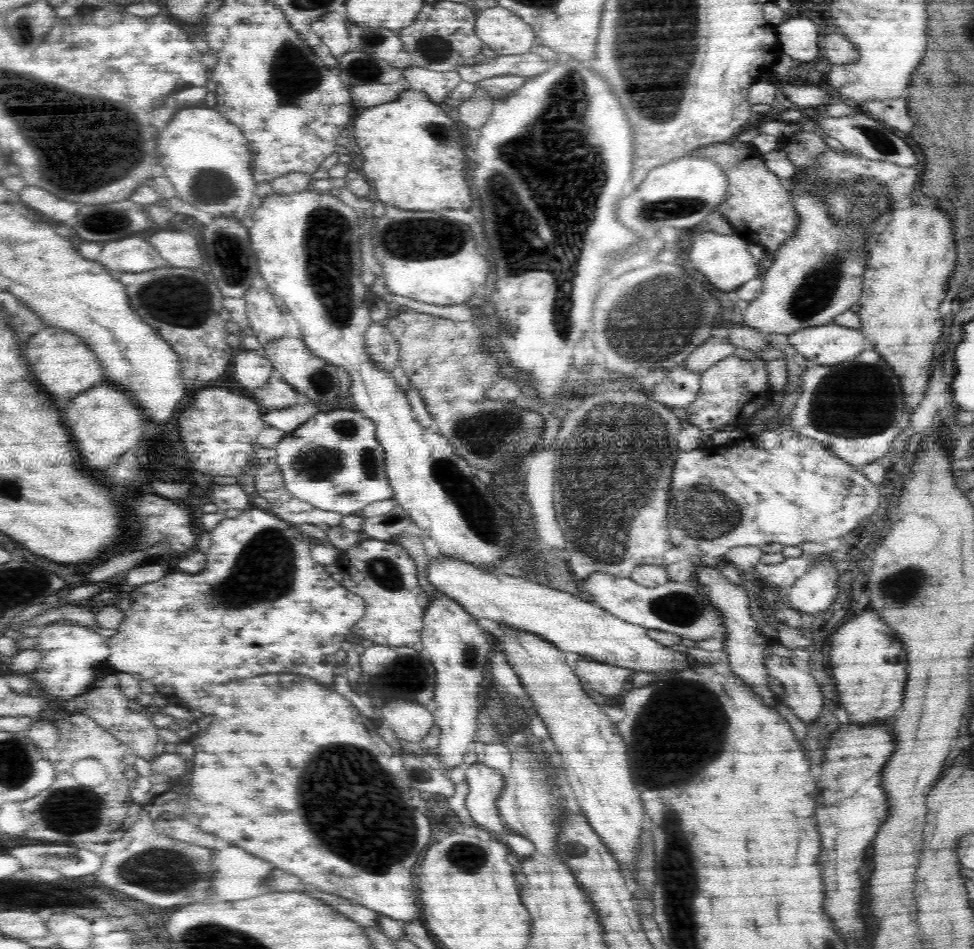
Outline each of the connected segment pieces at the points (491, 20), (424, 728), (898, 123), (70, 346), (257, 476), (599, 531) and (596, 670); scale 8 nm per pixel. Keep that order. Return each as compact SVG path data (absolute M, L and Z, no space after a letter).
M497 5L477 11L476 36L497 55L519 55L537 46L534 29L511 10Z
M386 702L380 712L394 729L397 738L411 743L420 743L435 724L433 714L419 702Z
M907 97L890 100L872 100L864 102L858 108L862 114L884 122L888 127L907 133L913 128L911 117L907 113Z
M44 328L36 336L32 336L32 340L28 342L26 360L30 364L32 374L44 386L44 390L48 394L54 394L58 400L74 398L80 392L104 382L104 370L102 370L100 360L72 332L64 332L64 330L56 330L56 328Z
M257 447L254 452L256 452L255 464L257 466L264 464L264 466L261 467L263 472L256 471L253 474L254 482L252 483L252 490L254 490L254 494L258 494L268 500L269 506L271 506L269 509L270 512L274 513L278 518L289 522L293 526L299 526L300 524L316 524L319 526L326 526L328 524L328 526L338 526L342 522L342 518L346 518L343 514L316 508L313 504L296 498L286 488L279 467L272 466L270 458L277 456L276 449Z
M612 386L608 394L592 394L592 402L596 402L596 406L576 406L576 410L568 410L568 418L564 418L560 434L556 434L554 508L565 538L568 568L576 578L583 579L594 573L631 578L632 570L640 564L663 566L664 555L673 548L668 536L666 509L670 476L682 451L679 432L684 420L676 417L670 408L653 401L644 390L620 390L620 386Z
M580 656L575 673L578 677L586 680L589 686L602 694L604 698L615 700L611 706L603 708L605 711L607 708L619 706L616 700L623 693L622 685L626 680L630 680L636 671Z

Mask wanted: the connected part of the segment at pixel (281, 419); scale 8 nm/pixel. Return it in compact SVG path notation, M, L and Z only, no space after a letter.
M306 401L304 406L292 406L286 410L275 409L268 414L263 414L263 421L266 426L273 426L283 430L285 433L296 430L304 422L310 420L321 408L316 403Z

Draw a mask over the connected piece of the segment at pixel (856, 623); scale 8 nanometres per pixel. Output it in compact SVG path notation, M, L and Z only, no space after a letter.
M869 605L863 613L854 616L832 636L829 652L833 678L840 704L848 714L848 722L856 726L876 726L892 722L890 718L902 704L906 686L906 654L898 637L880 614Z

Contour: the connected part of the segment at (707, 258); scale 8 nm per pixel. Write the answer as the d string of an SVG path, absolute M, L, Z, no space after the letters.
M694 233L688 251L685 254L685 261L687 266L699 270L703 279L706 279L710 286L712 285L723 292L738 290L740 286L759 275L759 262L756 262L748 251L748 243L736 234Z

